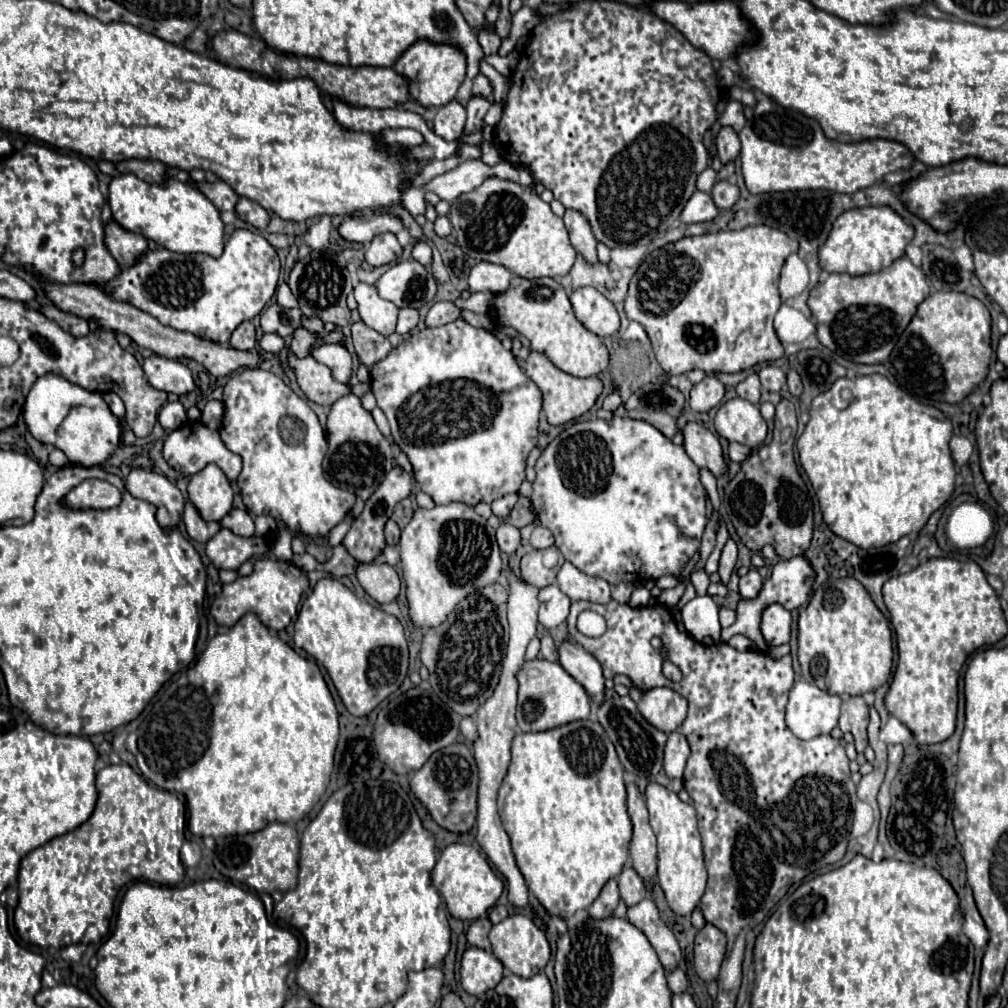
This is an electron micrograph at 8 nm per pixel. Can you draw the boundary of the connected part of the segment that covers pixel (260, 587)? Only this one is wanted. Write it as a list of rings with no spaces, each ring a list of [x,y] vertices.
[[[263,558],[255,562],[255,570],[249,576],[241,576],[223,586],[221,596],[211,605],[211,614],[219,626],[233,626],[243,614],[253,612],[273,632],[283,630],[291,622],[291,612],[298,612],[299,600],[309,588],[309,578],[291,562]]]

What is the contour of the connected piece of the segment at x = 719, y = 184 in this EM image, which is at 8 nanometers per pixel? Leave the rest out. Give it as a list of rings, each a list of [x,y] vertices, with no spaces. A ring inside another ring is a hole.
[[[717,180],[711,190],[711,198],[719,210],[731,208],[739,198],[739,188],[735,184],[725,182],[725,180]]]

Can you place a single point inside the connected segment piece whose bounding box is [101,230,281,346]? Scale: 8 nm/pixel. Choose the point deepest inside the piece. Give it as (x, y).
(209, 297)

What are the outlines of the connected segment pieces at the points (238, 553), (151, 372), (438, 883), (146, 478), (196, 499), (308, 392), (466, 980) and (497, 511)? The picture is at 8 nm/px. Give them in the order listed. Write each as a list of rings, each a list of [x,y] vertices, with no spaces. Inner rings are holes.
[[[221,528],[209,542],[207,542],[207,556],[219,570],[237,570],[245,560],[255,554],[263,554],[267,550],[265,538],[253,536],[243,538],[235,536],[231,530]]]
[[[149,356],[143,364],[143,370],[149,384],[155,386],[157,390],[177,394],[177,396],[185,396],[197,390],[191,370],[179,360],[169,360],[163,356]]]
[[[449,844],[441,852],[441,858],[437,860],[433,870],[433,884],[441,892],[451,916],[461,920],[477,920],[487,914],[487,910],[499,900],[505,886],[489,866],[487,858],[467,844]]]
[[[133,468],[125,478],[125,488],[141,500],[157,506],[157,520],[167,530],[175,526],[183,514],[183,496],[175,484],[171,484],[163,474],[153,470]]]
[[[207,464],[191,476],[189,500],[195,504],[203,520],[221,522],[233,508],[233,488],[217,464]]]
[[[293,354],[289,356],[289,364],[295,368],[299,388],[303,390],[305,398],[321,404],[331,406],[335,400],[345,396],[349,392],[347,384],[337,382],[331,376],[331,370],[319,362],[313,360],[313,356],[307,356],[305,360],[297,360]]]
[[[481,948],[465,950],[461,960],[461,984],[469,994],[479,996],[495,988],[495,984],[499,984],[501,978],[503,964],[491,952]]]
[[[513,492],[513,494],[507,494],[507,496],[499,498],[499,500],[495,500],[495,502],[491,504],[493,514],[499,516],[501,520],[507,520],[509,514],[511,514],[511,510],[513,510],[513,506],[515,506],[515,502],[517,502],[517,498],[519,498],[519,494]]]

